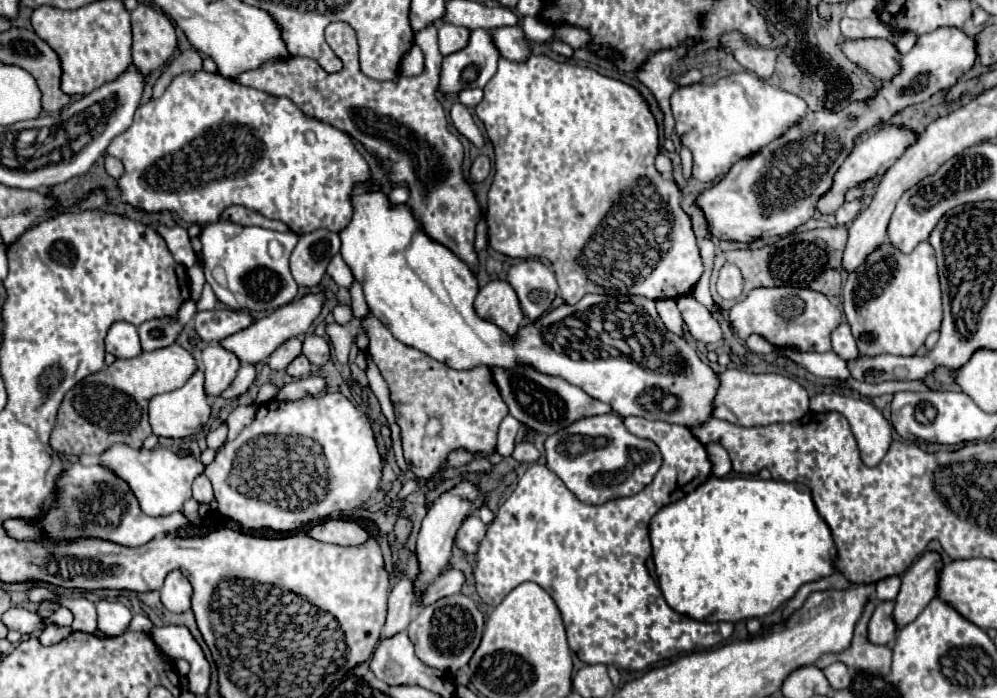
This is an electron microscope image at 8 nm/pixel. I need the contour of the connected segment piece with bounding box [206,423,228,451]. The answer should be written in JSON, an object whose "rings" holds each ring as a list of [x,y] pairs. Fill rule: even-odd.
{"rings":[[[224,423],[224,425],[220,425],[218,429],[210,431],[210,435],[206,437],[206,441],[208,441],[208,447],[210,447],[210,449],[214,449],[214,451],[218,451],[218,449],[224,445],[224,441],[226,441],[226,433],[228,433],[228,427],[226,427],[226,423]]]}

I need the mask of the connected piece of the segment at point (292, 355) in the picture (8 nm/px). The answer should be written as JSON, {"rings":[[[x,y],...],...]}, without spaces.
{"rings":[[[292,337],[288,339],[284,345],[280,345],[270,357],[268,357],[268,365],[272,371],[280,371],[286,369],[298,355],[302,353],[302,341]]]}

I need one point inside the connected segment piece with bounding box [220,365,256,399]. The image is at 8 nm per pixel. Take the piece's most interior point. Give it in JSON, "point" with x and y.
{"point":[246,375]}

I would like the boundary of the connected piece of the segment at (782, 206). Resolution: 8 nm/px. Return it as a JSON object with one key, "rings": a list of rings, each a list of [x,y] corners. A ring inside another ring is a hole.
{"rings":[[[940,27],[918,37],[910,53],[902,57],[902,69],[896,79],[884,87],[868,103],[850,103],[838,113],[808,113],[798,125],[782,137],[768,143],[758,153],[732,165],[722,181],[704,189],[696,197],[708,231],[714,239],[752,243],[760,237],[788,235],[816,213],[816,203],[832,185],[832,175],[850,155],[860,133],[890,119],[908,105],[926,101],[942,89],[950,89],[978,59],[974,37],[958,27]]]}

